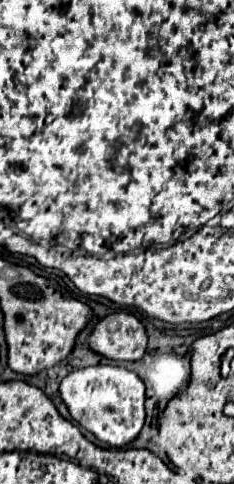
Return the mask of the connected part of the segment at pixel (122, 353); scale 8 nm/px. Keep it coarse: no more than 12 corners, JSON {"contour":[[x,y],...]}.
{"contour":[[129,312],[99,320],[97,354],[135,362],[146,352],[143,324]]}

